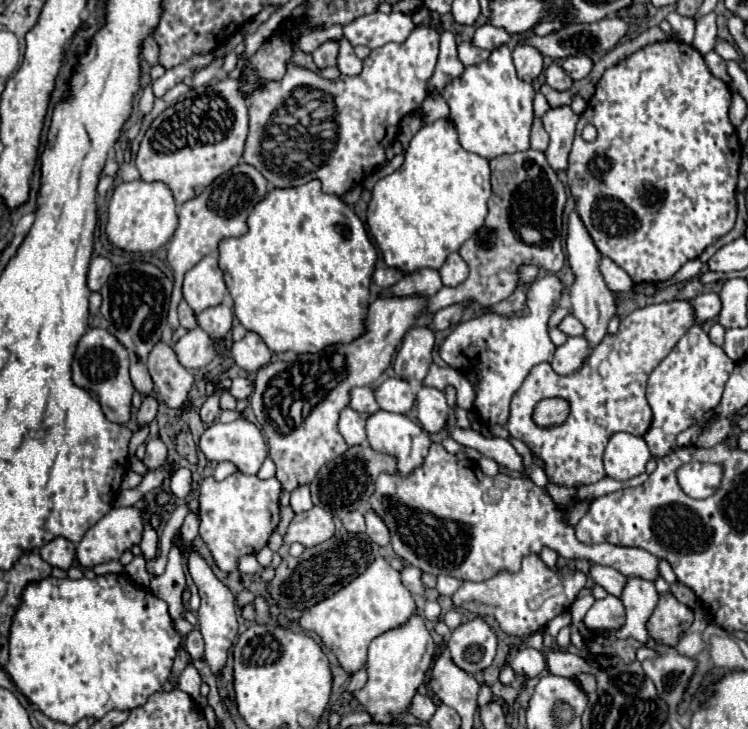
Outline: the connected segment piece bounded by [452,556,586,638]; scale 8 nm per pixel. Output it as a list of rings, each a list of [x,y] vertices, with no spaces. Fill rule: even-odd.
[[[526,556],[516,574],[500,572],[484,582],[462,582],[452,596],[456,608],[468,608],[478,616],[494,616],[510,636],[530,636],[546,626],[548,620],[566,612],[576,594],[586,586],[586,576],[578,570],[550,570],[540,556]]]

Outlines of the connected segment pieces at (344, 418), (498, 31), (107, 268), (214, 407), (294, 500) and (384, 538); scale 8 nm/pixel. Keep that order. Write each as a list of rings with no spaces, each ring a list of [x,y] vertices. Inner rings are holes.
[[[350,406],[340,412],[338,428],[350,446],[366,442],[366,420],[368,420],[368,414],[360,414]]]
[[[484,24],[476,30],[474,38],[472,38],[472,44],[478,46],[478,48],[486,48],[486,50],[494,50],[496,44],[492,42],[494,36],[500,36],[500,44],[506,44],[510,40],[510,34],[504,30],[504,28],[496,28],[492,24]]]
[[[92,258],[90,270],[88,270],[88,288],[92,292],[100,292],[100,288],[108,282],[112,274],[112,264],[108,258]]]
[[[218,388],[208,400],[206,400],[206,404],[202,406],[202,410],[200,410],[200,416],[202,416],[202,420],[204,422],[214,422],[216,418],[218,418],[218,414],[220,414],[220,404],[218,404],[218,400],[220,400],[220,396],[224,394],[226,390],[224,388]]]
[[[304,486],[304,488],[298,488],[296,492],[292,492],[290,506],[292,506],[292,510],[294,510],[296,514],[310,510],[310,508],[314,506],[314,504],[312,504],[312,498],[310,498],[310,490]]]
[[[372,508],[366,510],[364,518],[366,518],[366,534],[370,536],[370,540],[376,542],[378,546],[388,546],[390,534],[388,534],[388,528],[386,528],[384,520]]]

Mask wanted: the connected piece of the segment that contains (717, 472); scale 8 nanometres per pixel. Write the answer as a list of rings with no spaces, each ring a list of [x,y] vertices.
[[[688,462],[678,472],[680,488],[692,498],[708,498],[712,496],[724,478],[722,464],[708,462]]]

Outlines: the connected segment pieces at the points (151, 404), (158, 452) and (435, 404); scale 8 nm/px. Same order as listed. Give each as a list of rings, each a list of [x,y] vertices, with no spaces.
[[[144,398],[138,414],[136,414],[136,424],[138,428],[148,426],[154,418],[156,418],[156,410],[158,410],[158,402],[154,398]]]
[[[156,438],[156,440],[150,440],[148,444],[146,444],[146,458],[144,458],[144,464],[146,464],[146,468],[148,470],[156,470],[156,468],[160,468],[164,462],[166,462],[166,446],[164,446],[164,442],[160,440],[160,438]]]
[[[422,386],[416,396],[416,408],[418,408],[418,420],[424,430],[438,432],[446,426],[448,404],[442,390]]]

